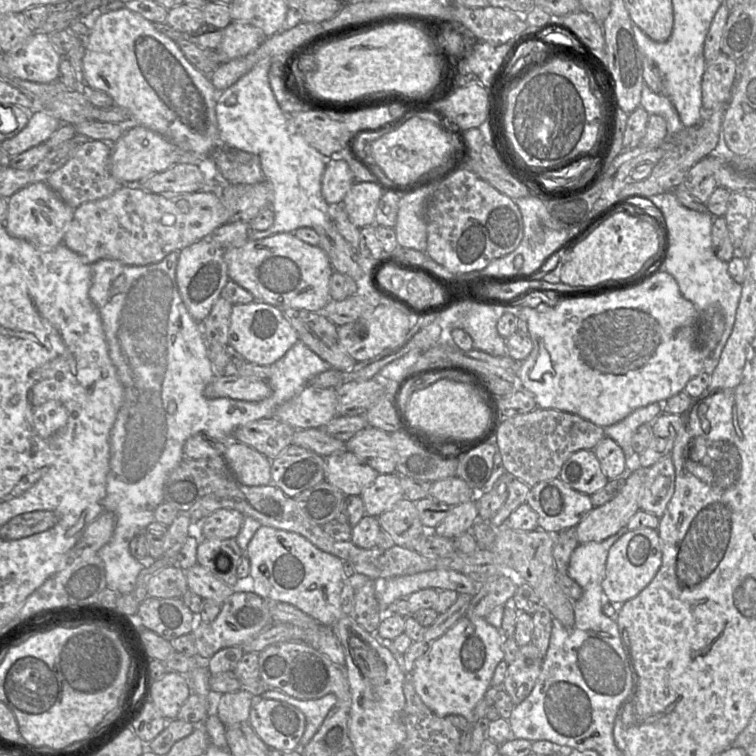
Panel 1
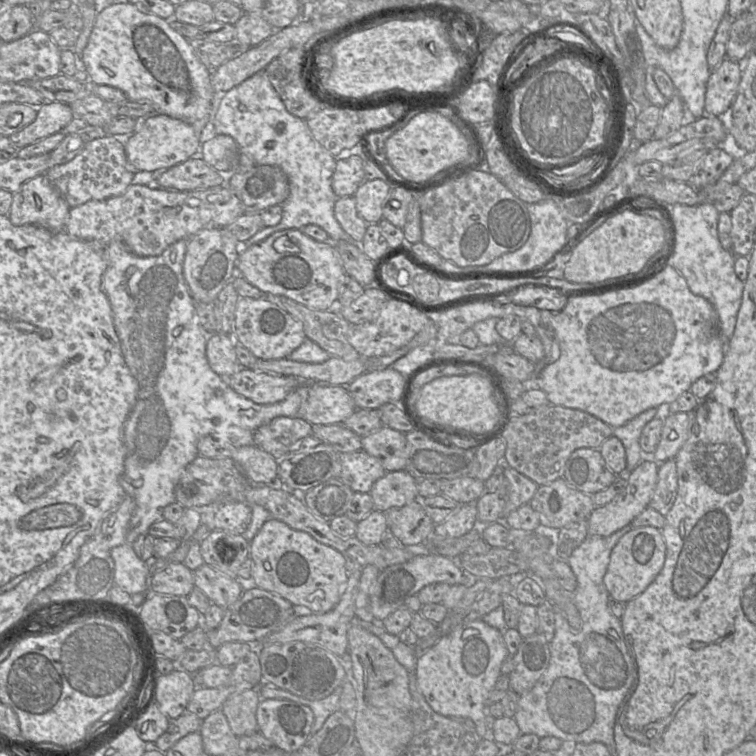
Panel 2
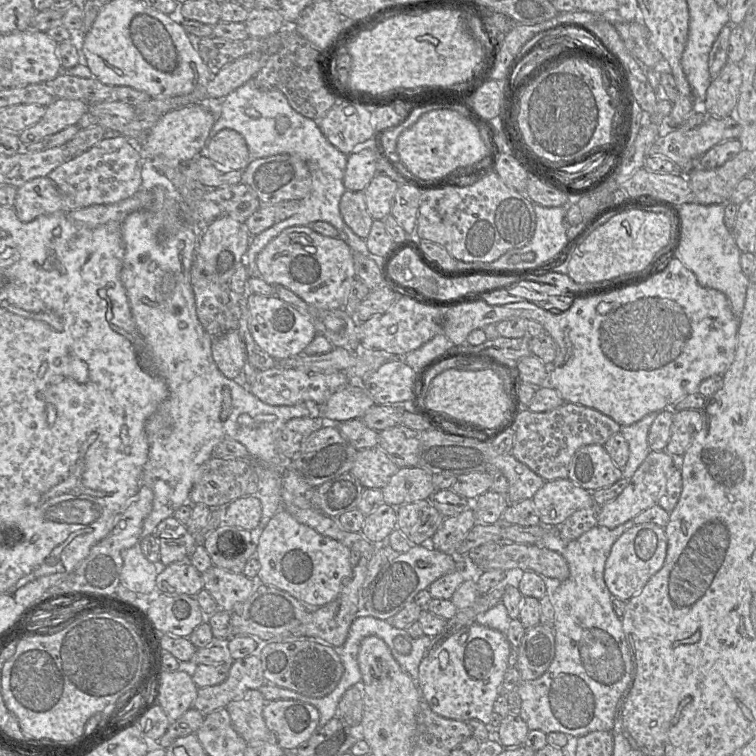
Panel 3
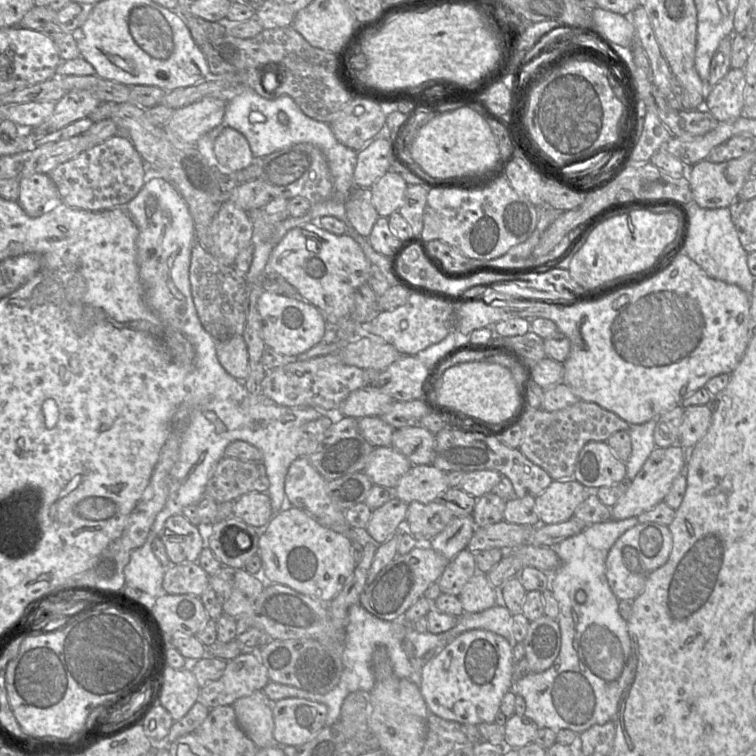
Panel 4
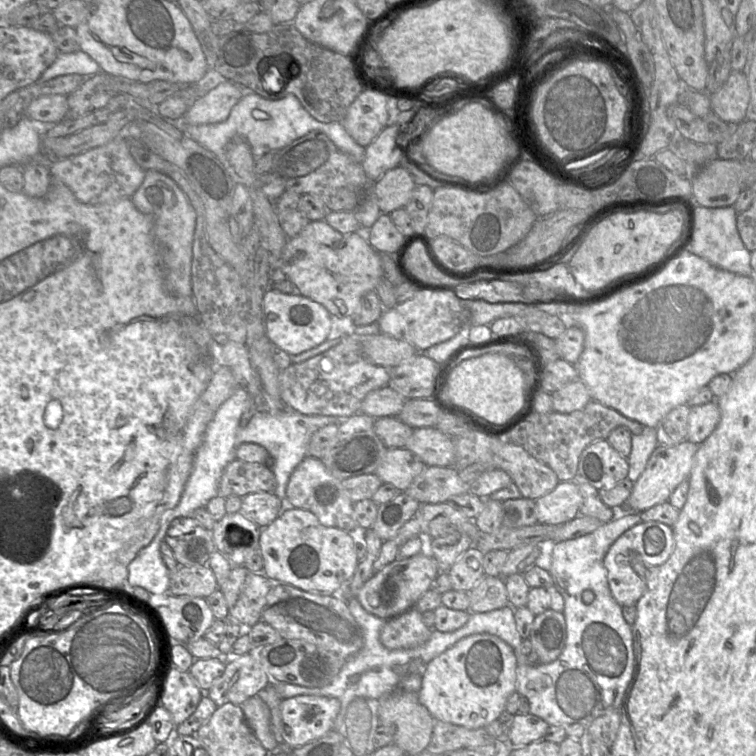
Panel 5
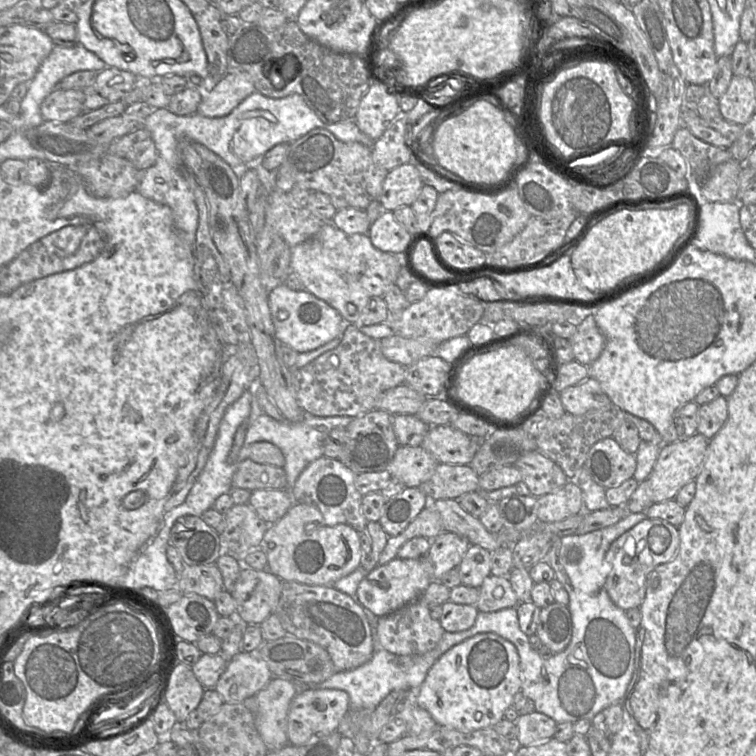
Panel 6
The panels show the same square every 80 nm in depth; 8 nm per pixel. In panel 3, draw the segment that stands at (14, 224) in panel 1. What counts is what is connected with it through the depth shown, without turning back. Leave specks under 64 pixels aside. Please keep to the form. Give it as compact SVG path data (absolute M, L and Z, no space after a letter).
M48 176L33 178L19 187L13 208L21 222L65 210L61 194Z

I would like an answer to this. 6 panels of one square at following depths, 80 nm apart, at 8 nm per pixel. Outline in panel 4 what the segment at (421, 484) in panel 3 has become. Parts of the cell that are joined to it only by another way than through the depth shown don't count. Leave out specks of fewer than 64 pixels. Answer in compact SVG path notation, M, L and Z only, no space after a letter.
M416 465L399 479L393 495L408 504L426 504L440 499L449 489L447 472L433 465Z

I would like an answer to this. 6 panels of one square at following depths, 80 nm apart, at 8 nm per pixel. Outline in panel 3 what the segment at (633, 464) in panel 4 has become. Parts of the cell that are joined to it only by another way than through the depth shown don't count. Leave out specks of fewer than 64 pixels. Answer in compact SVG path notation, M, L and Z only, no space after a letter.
M652 412L641 420L628 426L622 426L620 433L629 444L630 455L627 464L622 469L623 477L630 479L641 463L650 453L648 434L653 421L659 412Z

